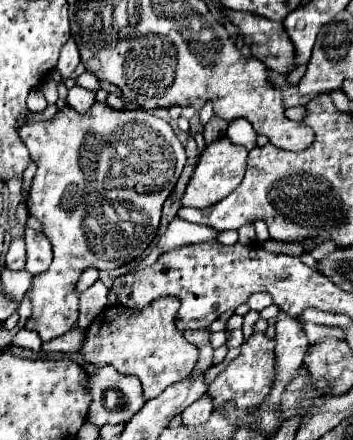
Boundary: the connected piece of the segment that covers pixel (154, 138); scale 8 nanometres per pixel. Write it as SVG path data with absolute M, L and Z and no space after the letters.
M96 102L86 114L76 112L72 106L64 106L52 120L24 124L24 128L20 128L20 138L30 150L30 158L36 162L36 176L26 206L44 226L44 236L54 250L50 268L34 276L26 292L32 302L32 316L26 320L24 328L38 332L38 336L48 342L66 334L78 322L76 282L86 268L120 268L136 260L154 240L162 204L178 182L186 164L186 152L166 120L144 110L112 110L106 102Z

